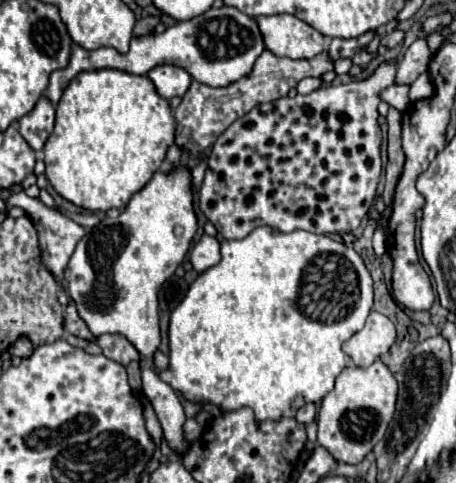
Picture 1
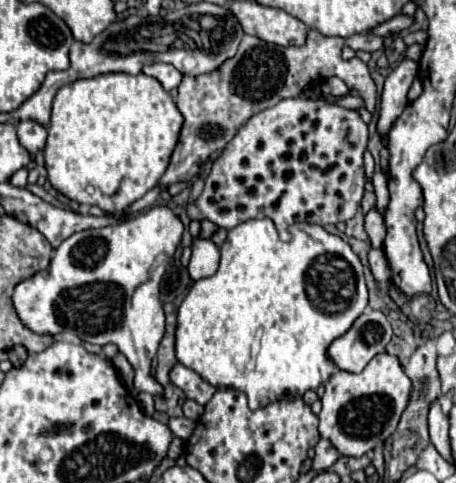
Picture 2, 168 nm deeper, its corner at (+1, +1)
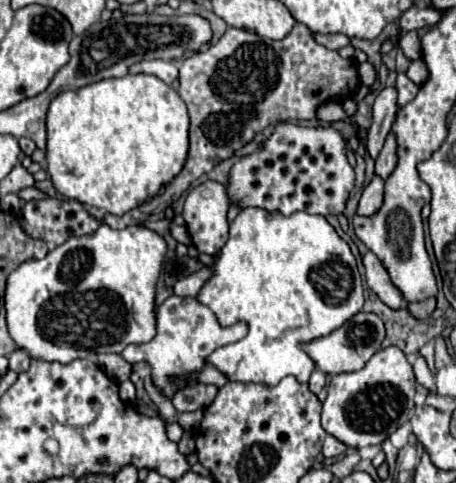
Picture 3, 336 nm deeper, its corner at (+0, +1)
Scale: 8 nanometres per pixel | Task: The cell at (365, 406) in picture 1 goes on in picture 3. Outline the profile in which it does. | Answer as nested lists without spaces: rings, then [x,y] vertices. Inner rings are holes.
[[[386,347],[372,355],[364,369],[334,375],[322,409],[322,427],[350,449],[382,445],[414,411],[414,373],[398,347]]]

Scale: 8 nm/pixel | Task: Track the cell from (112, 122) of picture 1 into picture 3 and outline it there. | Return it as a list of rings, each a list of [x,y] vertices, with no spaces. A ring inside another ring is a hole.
[[[126,75],[126,77],[118,77],[118,79],[102,79],[102,81],[90,83],[86,87],[80,87],[76,91],[62,91],[50,103],[50,109],[48,109],[48,147],[46,147],[48,169],[46,171],[52,177],[56,191],[60,191],[64,197],[74,199],[82,205],[104,209],[110,215],[124,215],[126,211],[140,207],[142,203],[148,203],[154,195],[158,195],[162,191],[162,187],[168,185],[180,173],[180,169],[186,161],[186,155],[188,155],[188,111],[186,111],[186,105],[170,85],[166,85],[164,81],[160,81],[154,75]]]

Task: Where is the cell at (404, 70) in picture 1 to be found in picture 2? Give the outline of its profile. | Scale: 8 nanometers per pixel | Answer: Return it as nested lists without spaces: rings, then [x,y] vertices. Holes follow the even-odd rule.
[[[403,59],[385,79],[381,105],[379,105],[379,119],[377,119],[377,133],[385,137],[393,127],[395,119],[403,113],[407,105],[407,91],[417,75],[417,63],[411,59]]]

